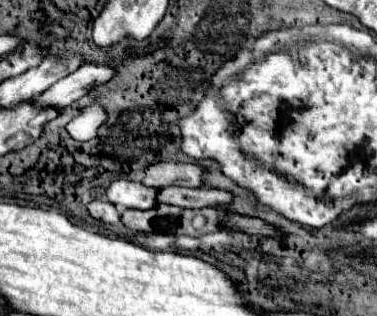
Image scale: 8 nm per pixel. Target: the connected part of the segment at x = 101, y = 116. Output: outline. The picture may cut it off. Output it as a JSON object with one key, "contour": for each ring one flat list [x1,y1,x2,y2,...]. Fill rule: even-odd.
{"contour":[[95,100,85,106,77,118,69,122,69,136,77,142,89,142,97,136,101,124,105,124,105,106]]}

